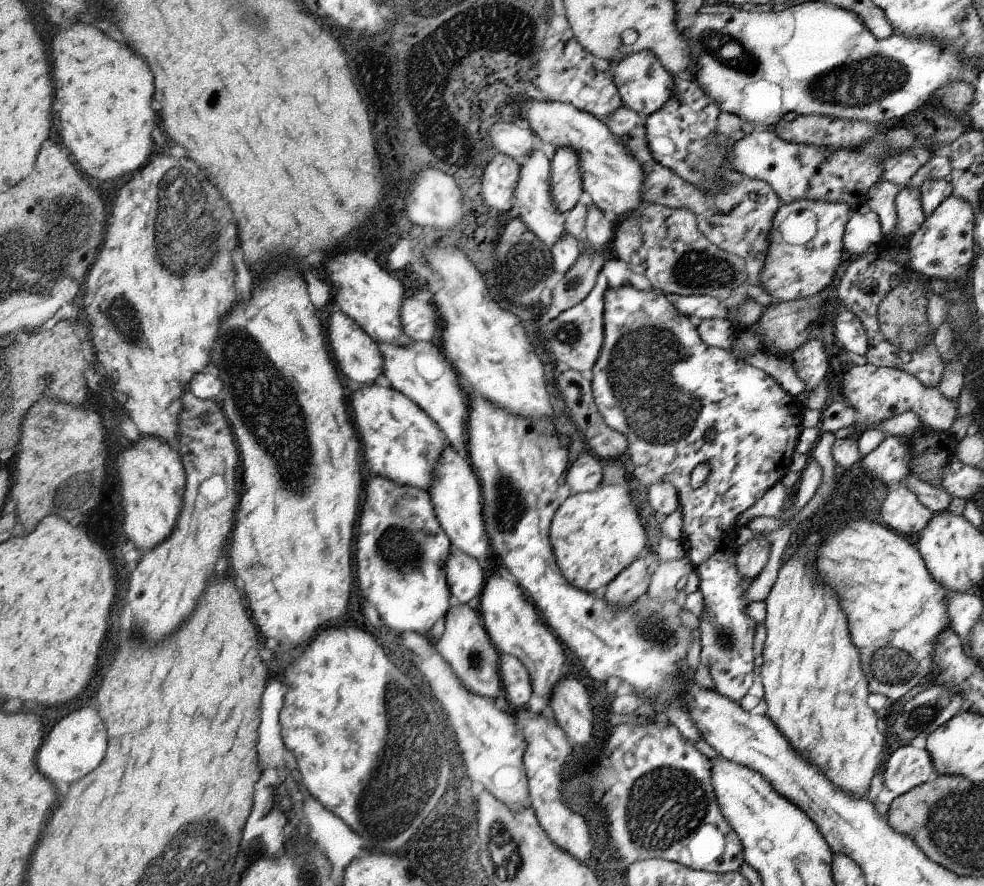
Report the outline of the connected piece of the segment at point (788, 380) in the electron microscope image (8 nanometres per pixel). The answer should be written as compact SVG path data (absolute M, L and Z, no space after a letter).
M759 352L759 354L753 354L753 356L745 356L743 360L745 360L745 364L755 366L755 368L767 372L769 376L773 376L779 382L779 386L785 392L789 392L791 396L799 396L805 388L805 384L797 378L793 366L789 362L785 362L783 358L775 358L775 356Z

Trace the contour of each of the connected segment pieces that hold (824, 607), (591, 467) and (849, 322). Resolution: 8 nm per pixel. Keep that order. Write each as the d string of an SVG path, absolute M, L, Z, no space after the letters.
M827 524L817 530L815 538L805 540L803 546L797 546L797 552L779 568L777 580L765 602L765 646L763 646L763 664L761 664L761 684L763 700L767 702L767 718L781 730L789 740L793 750L801 754L803 760L813 762L833 786L845 790L851 798L863 798L869 790L875 768L881 762L885 740L877 730L877 716L867 708L867 684L869 680L861 674L857 648L849 642L849 632L845 616L835 600L835 592L829 586L821 584L821 574L817 574L817 552L821 548L821 538L827 534Z
M583 454L569 468L563 484L569 486L573 496L583 492L593 492L601 484L601 476L603 476L601 472L603 472L603 462L599 462L599 458Z
M847 308L839 310L839 314L835 318L835 340L845 352L859 354L859 356L863 356L867 352L867 344L869 344L863 324Z

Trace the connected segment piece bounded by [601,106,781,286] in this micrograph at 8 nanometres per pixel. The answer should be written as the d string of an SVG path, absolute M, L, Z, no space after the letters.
M619 106L619 110L613 110L613 114L609 118L603 118L601 122L607 124L607 128L613 132L615 138L621 138L621 142L625 142L629 154L633 154L633 158L637 158L637 162L643 166L643 174L645 174L643 202L655 206L667 206L667 208L689 208L697 216L697 228L703 232L703 236L709 242L713 242L719 250L745 260L747 282L759 286L759 272L763 268L765 250L769 246L771 222L781 206L779 196L765 182L749 180L749 178L727 182L725 188L721 186L719 192L711 194L707 188L699 188L685 182L673 170L653 160L645 138L645 120L637 112Z

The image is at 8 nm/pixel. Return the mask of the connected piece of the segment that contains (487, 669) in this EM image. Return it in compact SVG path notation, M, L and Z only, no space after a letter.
M451 606L449 612L445 614L445 630L439 642L435 644L435 650L443 660L449 662L449 666L453 668L453 674L461 678L461 684L471 694L495 700L499 692L497 668L501 668L501 662L497 658L497 650L493 650L493 646L489 644L489 638L487 638L489 634L485 632L487 630L481 628L481 620L473 610L473 606L455 606L455 608Z

